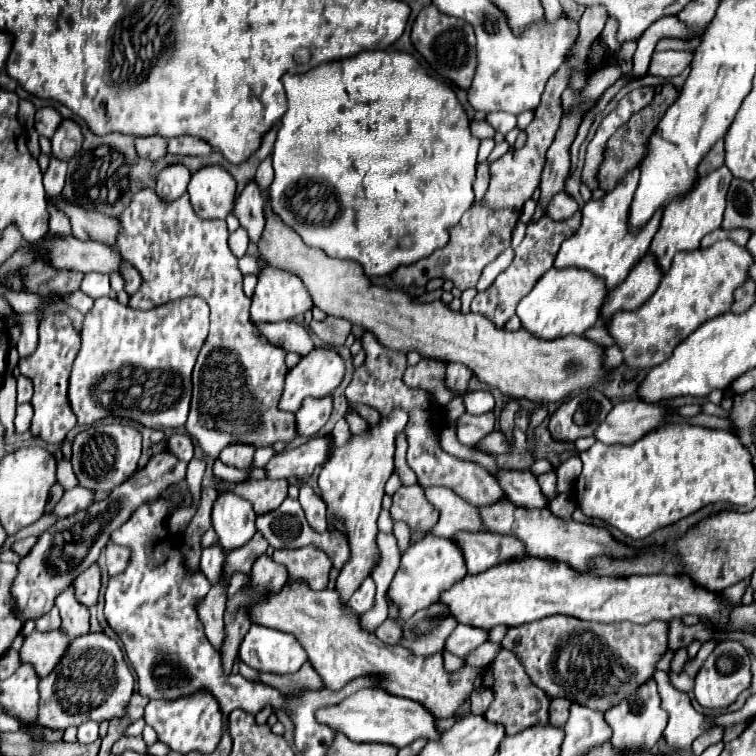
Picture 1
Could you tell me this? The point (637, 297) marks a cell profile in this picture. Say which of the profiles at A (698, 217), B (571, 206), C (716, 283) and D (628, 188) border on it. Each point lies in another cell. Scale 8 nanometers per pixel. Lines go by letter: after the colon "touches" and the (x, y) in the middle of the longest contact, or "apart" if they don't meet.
A: touches (656, 263)
B: apart
C: touches (637, 307)
D: touches (629, 273)

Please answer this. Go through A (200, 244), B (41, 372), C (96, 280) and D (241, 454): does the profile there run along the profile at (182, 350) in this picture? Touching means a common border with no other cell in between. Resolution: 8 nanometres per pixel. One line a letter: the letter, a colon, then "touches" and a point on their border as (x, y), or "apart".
A: touches (202, 344)
B: touches (69, 377)
C: touches (103, 295)
D: apart

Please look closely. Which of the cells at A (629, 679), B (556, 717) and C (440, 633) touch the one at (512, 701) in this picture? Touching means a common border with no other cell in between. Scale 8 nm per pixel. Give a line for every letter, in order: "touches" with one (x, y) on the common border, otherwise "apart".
A: touches (527, 673)
B: touches (549, 711)
C: apart

